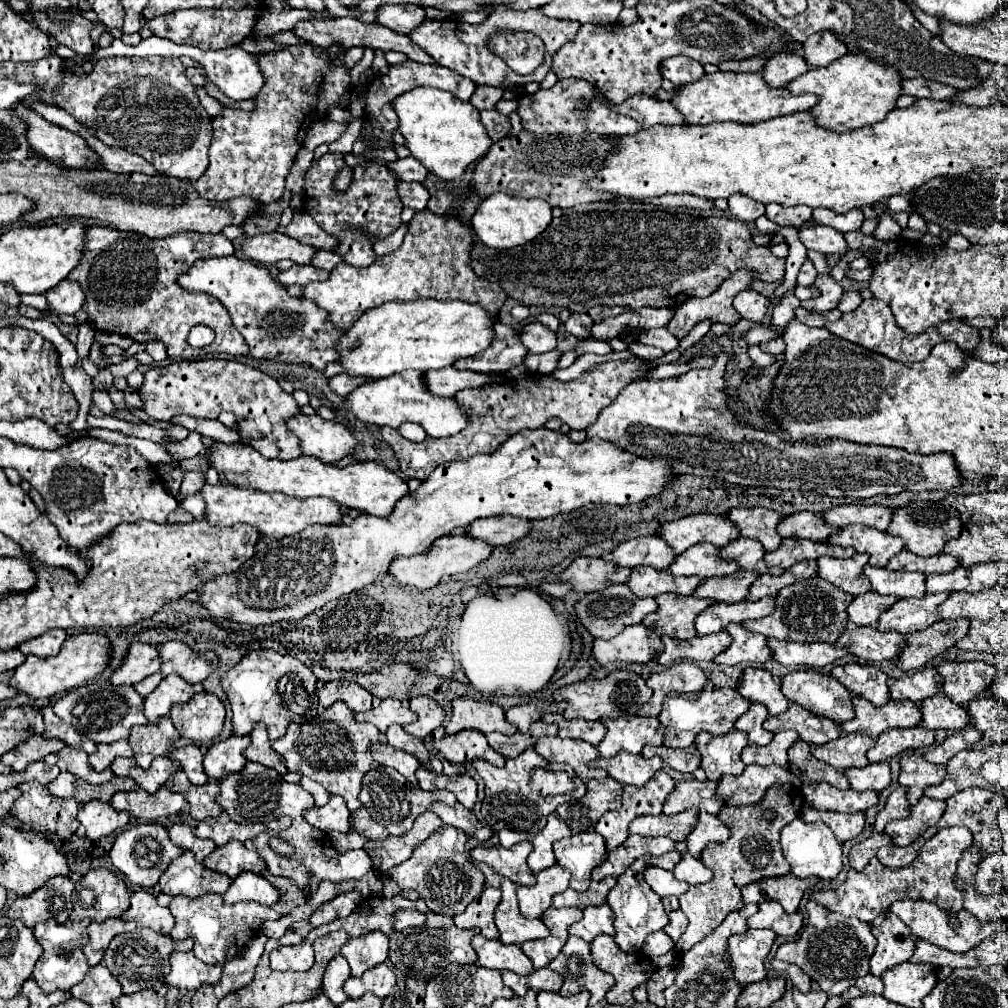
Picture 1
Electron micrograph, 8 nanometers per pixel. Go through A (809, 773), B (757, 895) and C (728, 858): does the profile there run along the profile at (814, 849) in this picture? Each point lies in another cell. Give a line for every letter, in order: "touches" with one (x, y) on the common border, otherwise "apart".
A: apart
B: touches (804, 877)
C: touches (780, 843)

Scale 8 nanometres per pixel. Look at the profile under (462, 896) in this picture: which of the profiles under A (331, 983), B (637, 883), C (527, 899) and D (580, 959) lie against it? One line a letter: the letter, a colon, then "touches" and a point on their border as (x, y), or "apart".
A: apart
B: apart
C: apart
D: apart

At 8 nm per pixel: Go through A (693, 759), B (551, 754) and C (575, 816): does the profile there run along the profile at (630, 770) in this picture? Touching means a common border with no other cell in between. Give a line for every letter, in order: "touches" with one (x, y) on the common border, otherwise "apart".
A: touches (653, 756)
B: touches (592, 760)
C: touches (615, 780)

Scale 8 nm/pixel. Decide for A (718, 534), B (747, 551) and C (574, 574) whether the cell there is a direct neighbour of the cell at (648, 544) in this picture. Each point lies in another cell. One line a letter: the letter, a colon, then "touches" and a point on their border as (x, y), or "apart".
A: touches (667, 544)
B: apart
C: touches (621, 565)

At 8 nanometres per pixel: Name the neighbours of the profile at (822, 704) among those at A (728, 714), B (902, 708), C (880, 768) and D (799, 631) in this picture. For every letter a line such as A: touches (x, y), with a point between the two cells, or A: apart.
A: apart
B: touches (853, 712)
C: apart
D: apart

